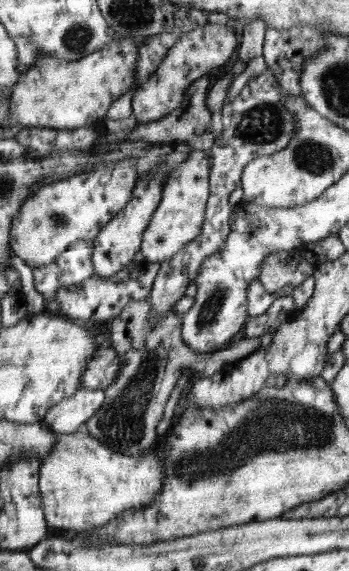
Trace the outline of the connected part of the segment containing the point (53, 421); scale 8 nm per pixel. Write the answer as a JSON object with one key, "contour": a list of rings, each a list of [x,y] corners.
{"contour":[[[80,387],[74,396],[52,407],[43,422],[58,435],[74,433],[102,407],[104,397],[104,390]]]}

